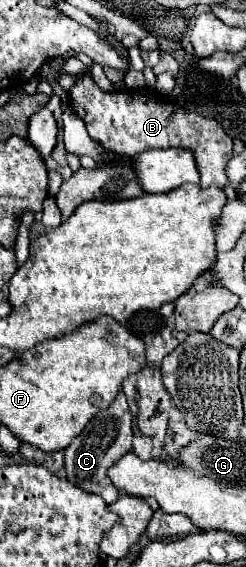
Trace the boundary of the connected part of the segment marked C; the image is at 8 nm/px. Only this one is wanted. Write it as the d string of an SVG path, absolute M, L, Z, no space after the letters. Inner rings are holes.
M121 392L107 410L99 412L85 428L83 432L73 438L73 442L65 448L65 472L67 472L67 480L71 484L77 484L79 488L83 488L85 492L93 492L97 496L101 496L107 504L115 502L119 492L117 488L113 488L113 484L107 478L107 468L109 462L107 460L119 460L123 454L127 454L131 450L131 438L133 438L133 430L131 430L131 412L127 408L127 400L125 394Z

